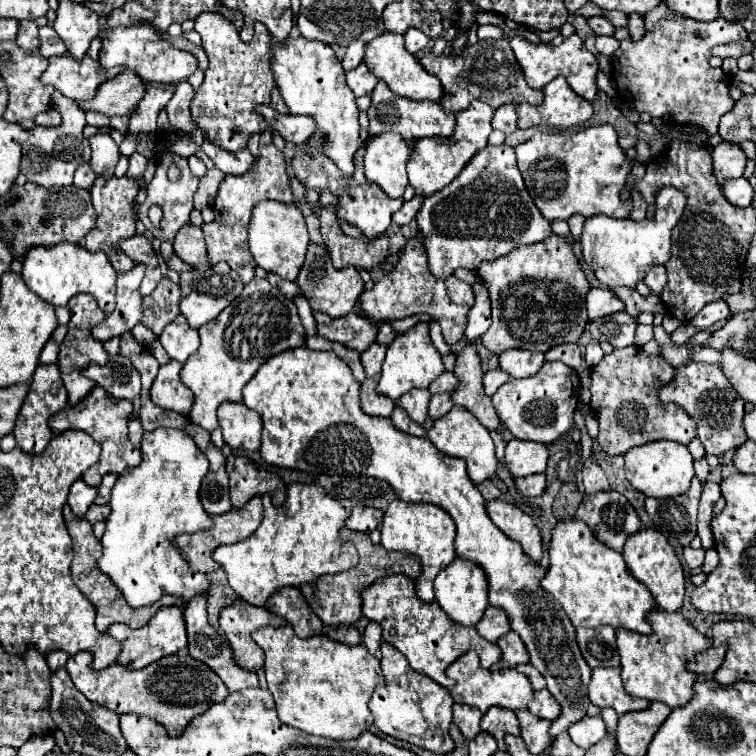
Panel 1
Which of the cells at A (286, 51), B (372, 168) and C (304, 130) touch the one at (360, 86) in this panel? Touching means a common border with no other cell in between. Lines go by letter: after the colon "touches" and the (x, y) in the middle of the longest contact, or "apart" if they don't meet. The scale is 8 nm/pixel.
A: touches (348, 85)
B: apart
C: apart

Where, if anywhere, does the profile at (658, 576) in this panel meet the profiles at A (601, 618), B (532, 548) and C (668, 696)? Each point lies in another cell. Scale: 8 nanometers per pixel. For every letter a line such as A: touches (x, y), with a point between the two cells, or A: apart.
A: touches (639, 580)
B: apart
C: touches (668, 611)

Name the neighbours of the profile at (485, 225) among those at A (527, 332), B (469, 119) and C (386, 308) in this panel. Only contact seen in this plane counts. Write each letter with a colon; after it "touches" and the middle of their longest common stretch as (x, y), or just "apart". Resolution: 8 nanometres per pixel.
A: touches (514, 249)
B: touches (457, 174)
C: touches (428, 265)

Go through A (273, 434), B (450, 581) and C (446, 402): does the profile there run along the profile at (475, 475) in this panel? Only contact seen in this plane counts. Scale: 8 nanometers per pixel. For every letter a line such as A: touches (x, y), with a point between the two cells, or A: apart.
A: touches (452, 456)
B: apart
C: touches (446, 413)

